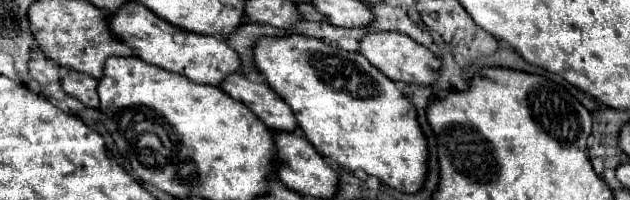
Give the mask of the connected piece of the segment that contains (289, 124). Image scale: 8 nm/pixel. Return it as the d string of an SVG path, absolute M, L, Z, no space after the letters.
M232 74L222 82L220 88L238 102L246 104L258 118L266 122L270 130L294 132L298 128L294 112L290 112L286 102L280 96L274 96L266 84L256 84L242 74Z

